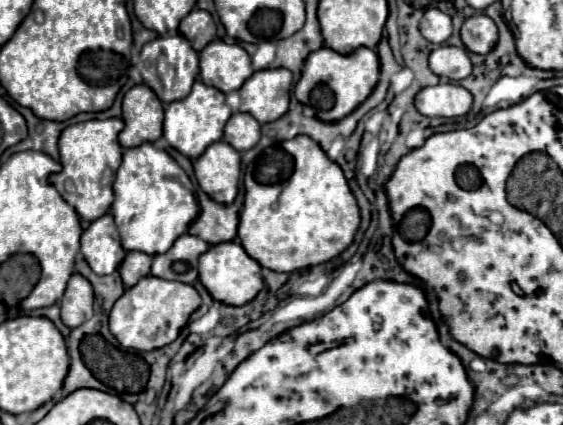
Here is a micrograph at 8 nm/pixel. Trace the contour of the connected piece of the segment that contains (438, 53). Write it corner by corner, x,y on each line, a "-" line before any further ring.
439,46
429,56
429,68
437,76
445,76
449,80
463,80
471,74
471,60
465,50
455,46

